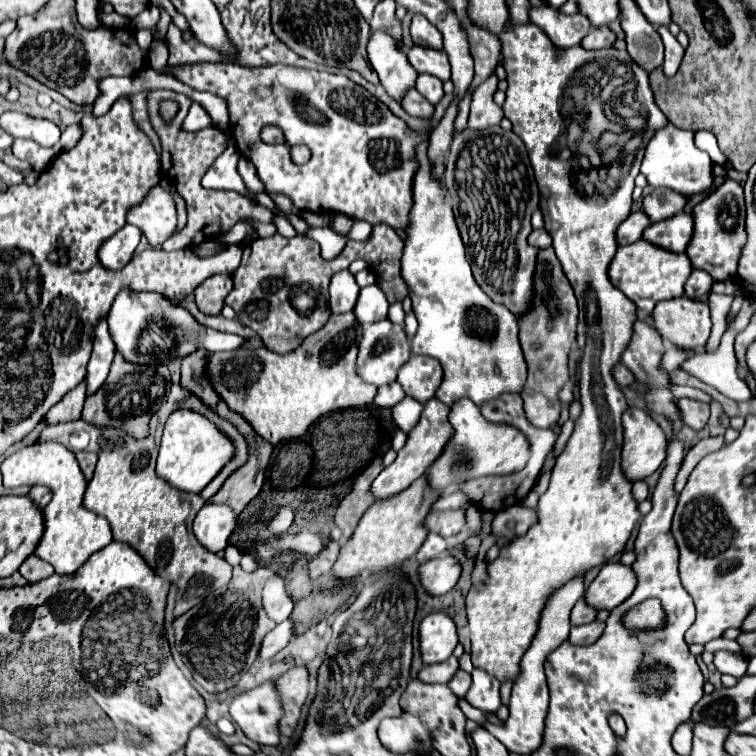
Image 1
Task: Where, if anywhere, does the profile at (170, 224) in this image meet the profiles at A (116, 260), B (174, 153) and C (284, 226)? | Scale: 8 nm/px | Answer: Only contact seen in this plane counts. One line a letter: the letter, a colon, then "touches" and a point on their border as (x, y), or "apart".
A: touches (136, 226)
B: touches (168, 239)
C: apart

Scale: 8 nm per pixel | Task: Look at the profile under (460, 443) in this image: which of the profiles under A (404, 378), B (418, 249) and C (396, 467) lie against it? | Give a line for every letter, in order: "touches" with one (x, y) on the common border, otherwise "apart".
A: apart
B: touches (469, 399)
C: touches (447, 442)

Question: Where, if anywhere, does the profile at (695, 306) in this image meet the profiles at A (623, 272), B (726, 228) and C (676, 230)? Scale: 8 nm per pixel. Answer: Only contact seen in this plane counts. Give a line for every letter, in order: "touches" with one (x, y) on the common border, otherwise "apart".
A: touches (664, 299)
B: apart
C: apart

